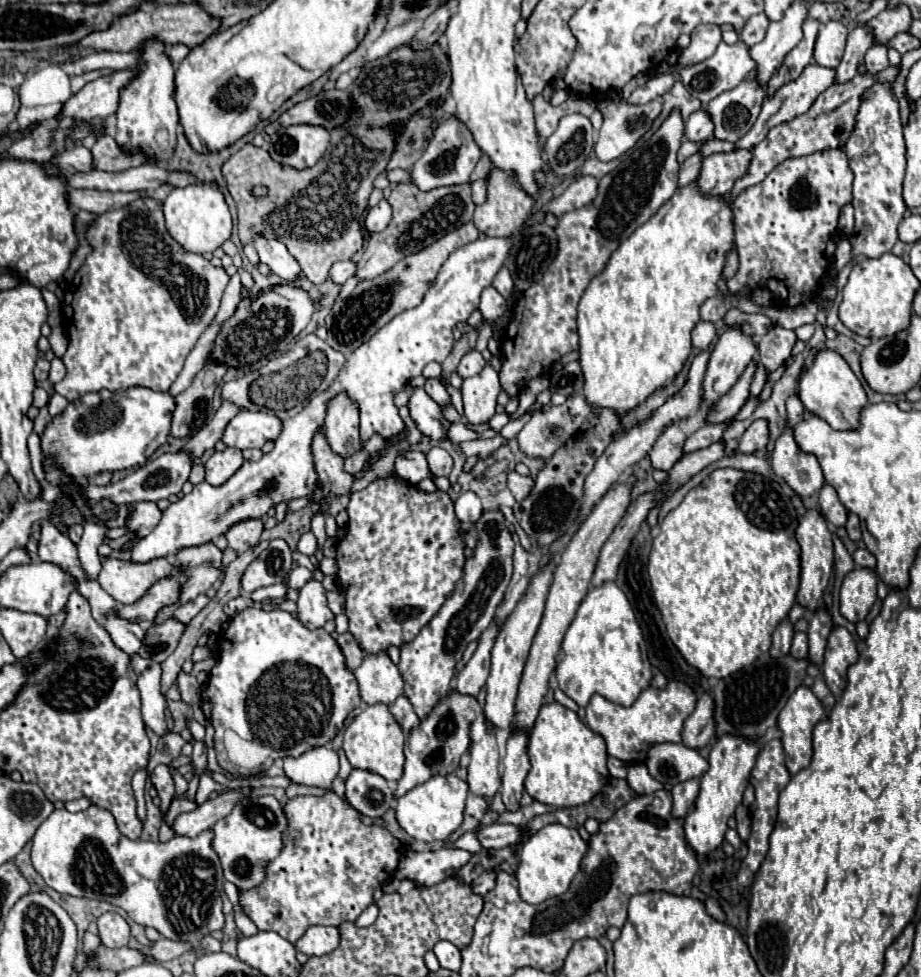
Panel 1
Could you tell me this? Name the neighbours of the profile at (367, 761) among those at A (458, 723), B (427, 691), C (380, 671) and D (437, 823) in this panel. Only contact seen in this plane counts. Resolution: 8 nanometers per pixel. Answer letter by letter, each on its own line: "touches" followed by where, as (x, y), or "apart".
A: touches (404, 760)
B: apart
C: touches (378, 703)
D: apart

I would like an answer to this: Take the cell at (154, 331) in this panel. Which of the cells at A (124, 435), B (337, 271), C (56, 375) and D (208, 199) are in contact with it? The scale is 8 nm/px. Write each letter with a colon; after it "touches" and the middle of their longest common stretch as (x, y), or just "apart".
A: touches (120, 389)
B: apart
C: touches (65, 372)
D: touches (173, 237)

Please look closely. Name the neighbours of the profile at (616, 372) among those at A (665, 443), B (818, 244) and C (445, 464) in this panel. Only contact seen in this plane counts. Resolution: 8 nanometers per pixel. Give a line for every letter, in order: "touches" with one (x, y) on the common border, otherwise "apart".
A: apart
B: touches (734, 223)
C: apart

